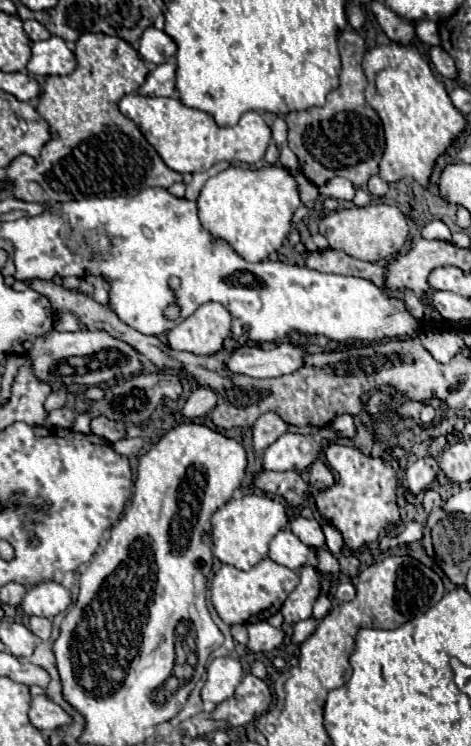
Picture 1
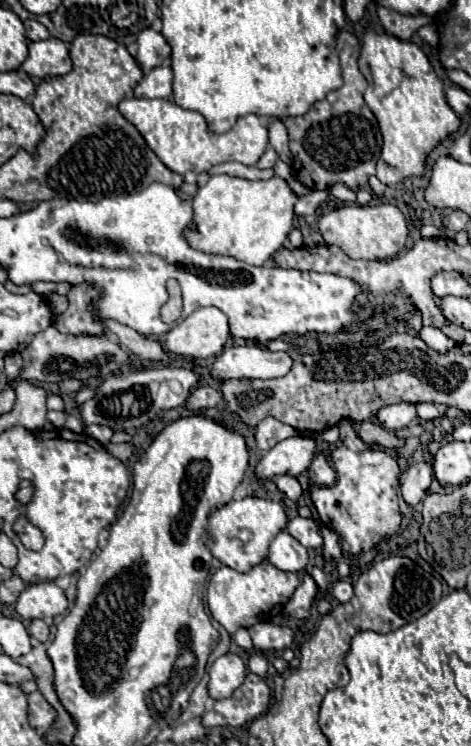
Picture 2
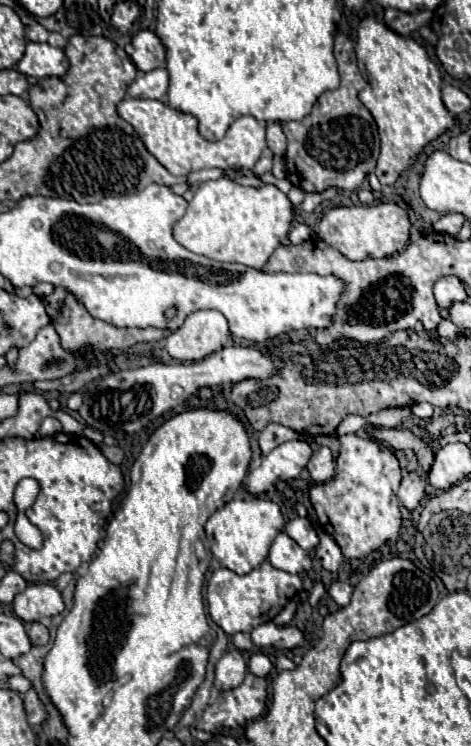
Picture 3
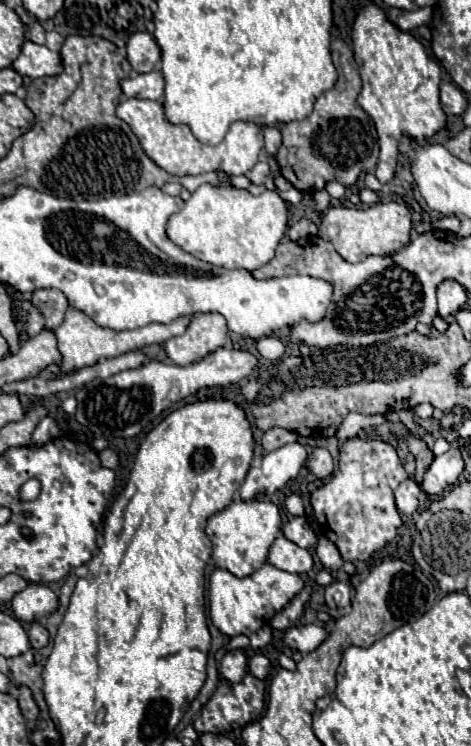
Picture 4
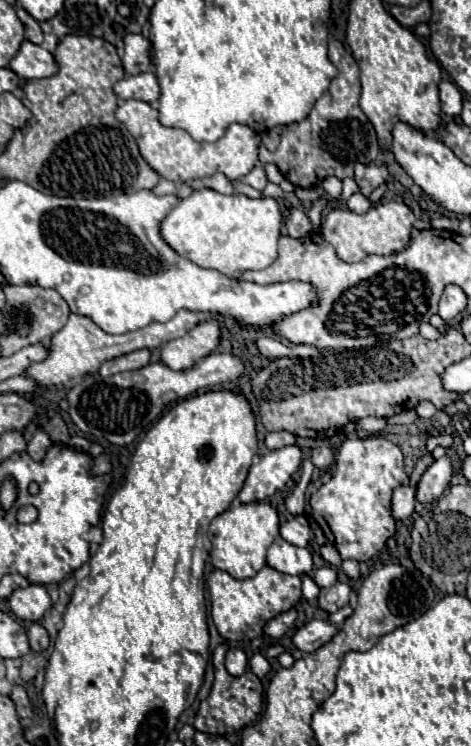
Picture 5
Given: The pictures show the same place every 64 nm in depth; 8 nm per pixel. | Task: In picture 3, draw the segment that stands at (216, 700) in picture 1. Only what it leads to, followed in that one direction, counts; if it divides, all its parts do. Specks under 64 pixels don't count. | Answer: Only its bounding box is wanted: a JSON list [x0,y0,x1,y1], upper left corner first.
[214,650,246,692]

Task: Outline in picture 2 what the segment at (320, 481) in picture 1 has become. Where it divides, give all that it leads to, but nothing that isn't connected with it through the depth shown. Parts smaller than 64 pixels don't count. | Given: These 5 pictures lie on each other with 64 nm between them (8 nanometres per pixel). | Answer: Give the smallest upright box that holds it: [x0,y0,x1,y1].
[308,454,336,486]

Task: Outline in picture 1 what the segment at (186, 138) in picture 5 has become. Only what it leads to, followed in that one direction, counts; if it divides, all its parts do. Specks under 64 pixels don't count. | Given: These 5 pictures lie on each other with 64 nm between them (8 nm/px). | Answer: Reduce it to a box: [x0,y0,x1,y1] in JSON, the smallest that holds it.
[120,94,272,174]

